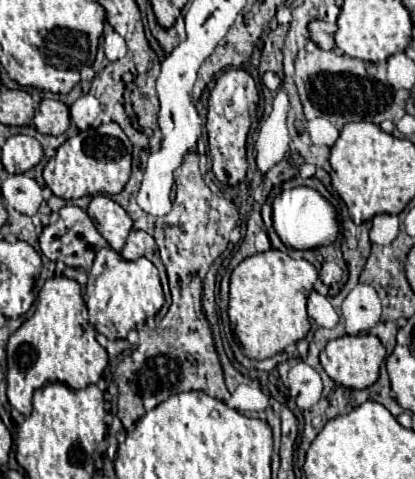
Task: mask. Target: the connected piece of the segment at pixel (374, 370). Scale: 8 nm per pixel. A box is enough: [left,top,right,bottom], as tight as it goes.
[320,335,386,389]

